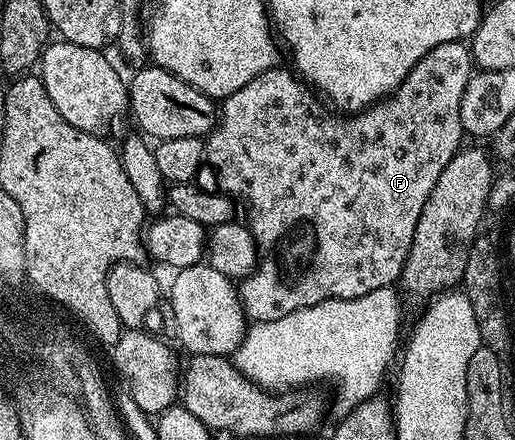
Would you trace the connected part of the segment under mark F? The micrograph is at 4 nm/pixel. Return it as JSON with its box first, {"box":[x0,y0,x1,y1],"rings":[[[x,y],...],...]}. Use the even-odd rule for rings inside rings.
{"box":[205,41,473,323],"rings":[[[466,41],[439,44],[412,68],[409,76],[405,76],[405,80],[394,94],[350,116],[340,116],[335,112],[326,114],[323,111],[324,103],[316,97],[312,87],[290,69],[287,69],[288,71],[279,69],[272,68],[265,71],[261,76],[249,80],[245,88],[237,88],[237,92],[222,99],[217,125],[205,138],[205,162],[208,167],[212,166],[215,169],[215,178],[219,181],[218,189],[235,200],[243,197],[243,202],[247,205],[246,225],[251,227],[251,235],[255,238],[256,246],[260,251],[267,253],[268,250],[271,253],[271,262],[275,265],[275,278],[267,278],[266,265],[260,264],[248,278],[242,279],[238,287],[239,299],[243,302],[243,312],[252,323],[272,322],[289,316],[289,312],[297,312],[297,308],[321,304],[330,298],[341,300],[360,298],[369,292],[377,292],[377,288],[394,287],[400,281],[403,265],[407,263],[411,251],[413,236],[417,232],[417,220],[421,220],[421,212],[429,200],[429,192],[433,192],[437,178],[441,176],[441,172],[445,172],[445,164],[449,164],[464,145],[461,96],[465,92],[465,84],[469,84],[473,73],[473,59],[472,47]]]}

